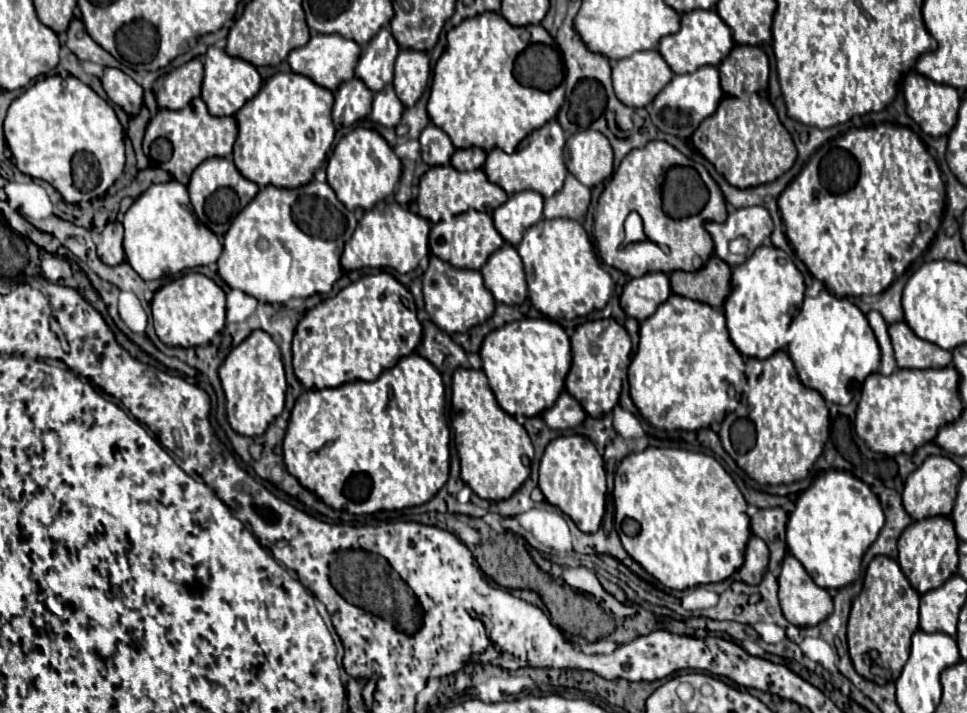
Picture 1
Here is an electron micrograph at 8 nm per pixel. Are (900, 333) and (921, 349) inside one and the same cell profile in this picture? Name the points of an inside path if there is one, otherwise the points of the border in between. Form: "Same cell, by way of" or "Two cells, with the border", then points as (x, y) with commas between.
Same cell, by way of (908, 346)

